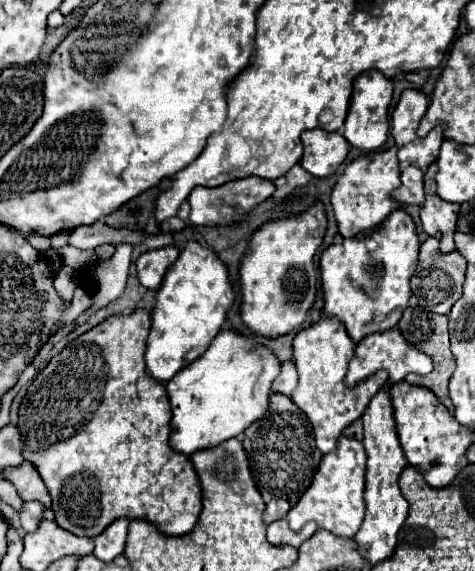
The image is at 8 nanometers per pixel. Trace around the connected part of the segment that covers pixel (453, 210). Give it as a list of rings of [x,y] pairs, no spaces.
[[[431,164],[425,174],[425,204],[421,206],[421,226],[429,236],[439,236],[443,252],[453,252],[453,234],[459,218],[459,204],[445,202],[437,196],[435,174],[437,166]]]

